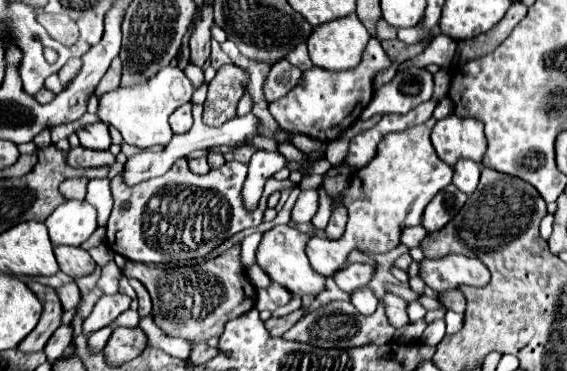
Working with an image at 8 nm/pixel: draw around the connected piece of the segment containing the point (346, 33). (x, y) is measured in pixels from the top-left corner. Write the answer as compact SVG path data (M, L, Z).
M345 16L343 20L331 20L329 24L315 26L311 36L307 38L307 48L309 48L309 58L315 66L325 68L325 70L349 70L355 68L361 60L361 52L365 50L369 42L369 32L361 24L357 16Z

